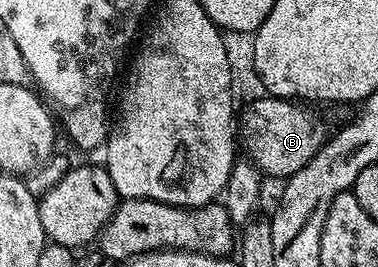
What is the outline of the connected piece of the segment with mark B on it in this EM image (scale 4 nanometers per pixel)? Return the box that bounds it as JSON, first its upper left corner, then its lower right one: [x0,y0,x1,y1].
[240,97,328,181]

